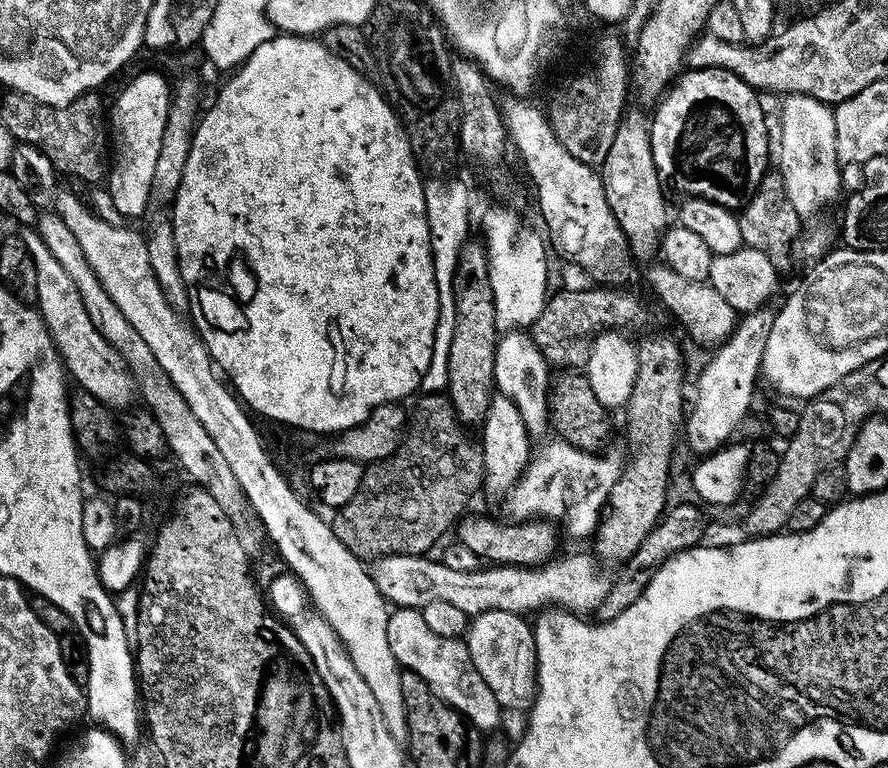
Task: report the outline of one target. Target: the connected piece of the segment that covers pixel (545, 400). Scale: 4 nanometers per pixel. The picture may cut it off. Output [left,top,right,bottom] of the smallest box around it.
[494,330,550,434]

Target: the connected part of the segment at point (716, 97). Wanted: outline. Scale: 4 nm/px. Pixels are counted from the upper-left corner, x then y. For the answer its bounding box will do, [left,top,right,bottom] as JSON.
[650,68,770,210]

